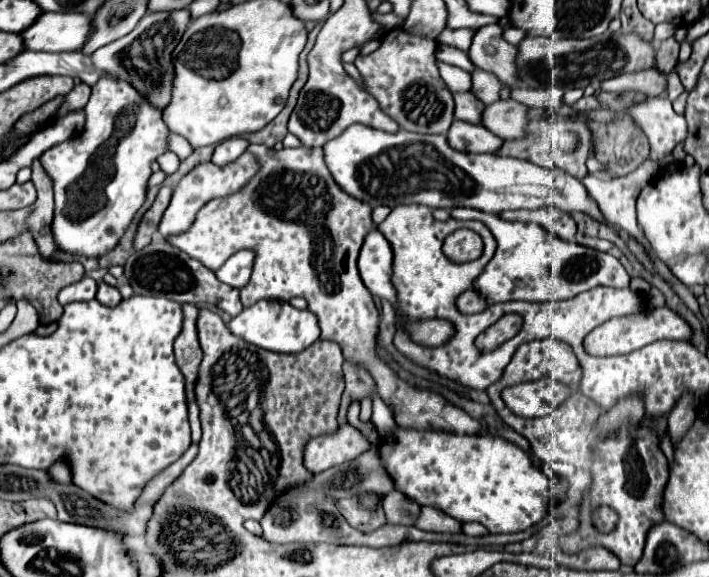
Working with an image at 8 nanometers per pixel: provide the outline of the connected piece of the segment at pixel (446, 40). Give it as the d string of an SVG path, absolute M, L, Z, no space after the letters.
M447 27L440 34L439 42L440 44L458 47L458 49L462 49L462 51L468 51L468 47L470 47L470 41L472 41L472 35L474 35L474 33L476 33L476 29L450 29Z

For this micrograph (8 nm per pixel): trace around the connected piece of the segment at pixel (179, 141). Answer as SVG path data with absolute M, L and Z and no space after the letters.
M172 137L172 143L170 143L170 151L174 151L180 159L186 159L188 155L192 155L192 147L186 143L186 139L184 137Z

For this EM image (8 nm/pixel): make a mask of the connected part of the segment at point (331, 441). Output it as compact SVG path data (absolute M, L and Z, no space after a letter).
M340 425L336 435L316 437L306 445L304 465L308 471L320 473L344 461L356 459L362 451L366 451L370 443L364 435L352 425Z

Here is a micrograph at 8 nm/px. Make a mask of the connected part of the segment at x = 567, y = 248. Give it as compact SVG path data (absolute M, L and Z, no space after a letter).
M452 209L450 215L454 219L476 219L482 221L498 241L496 255L486 265L484 273L474 281L474 289L478 289L490 303L500 301L562 301L576 297L582 291L590 291L600 285L608 287L628 287L630 275L622 267L622 263L610 255L602 253L578 243L564 241L548 231L544 231L536 223L520 223L506 221L498 215L482 213L476 209Z

